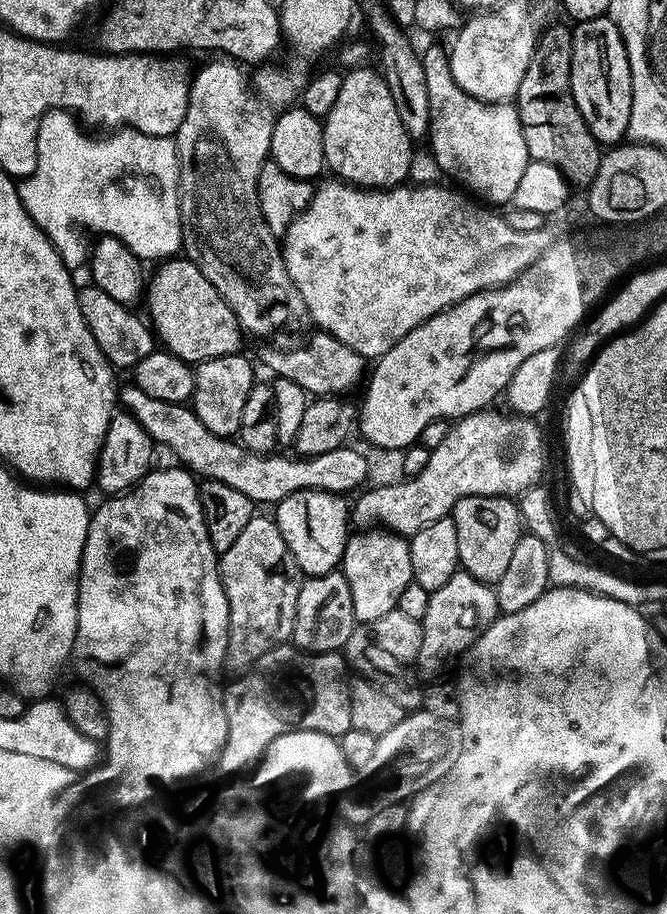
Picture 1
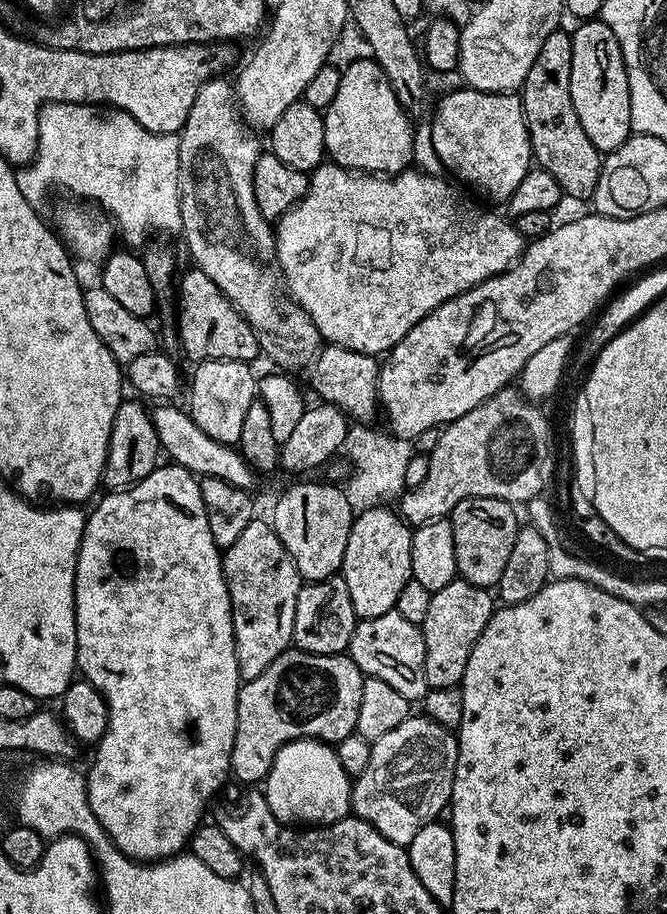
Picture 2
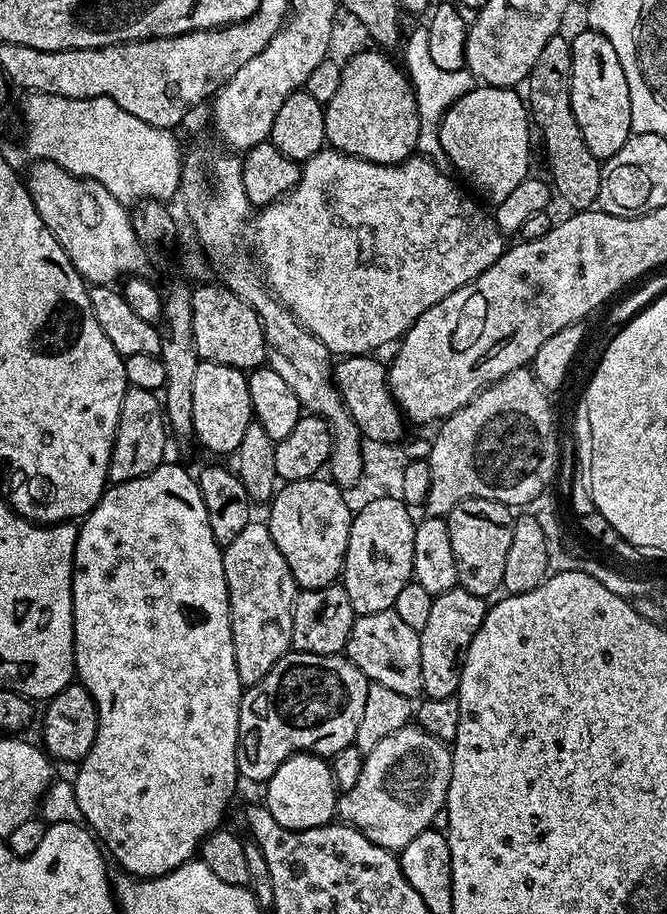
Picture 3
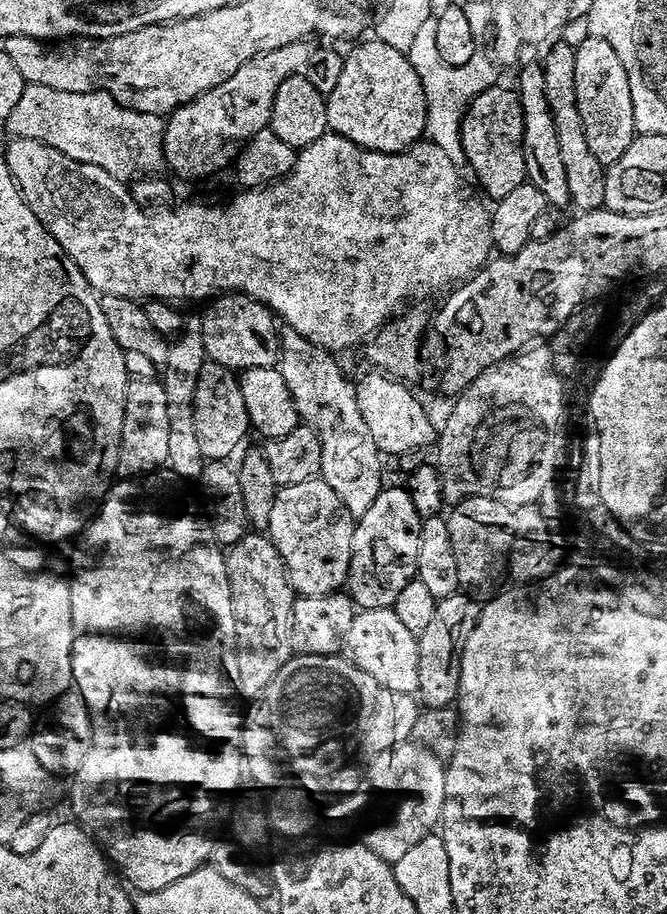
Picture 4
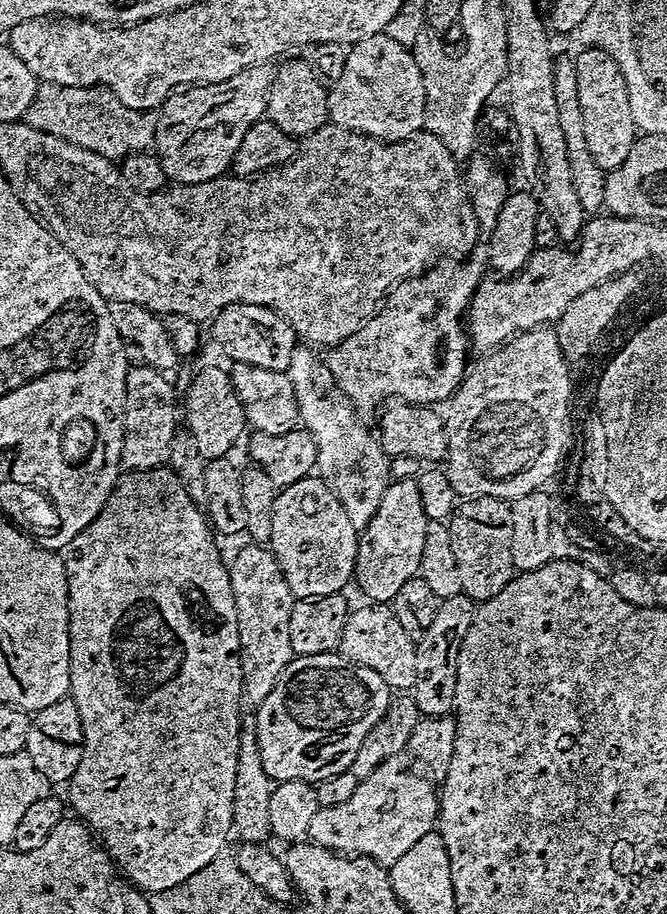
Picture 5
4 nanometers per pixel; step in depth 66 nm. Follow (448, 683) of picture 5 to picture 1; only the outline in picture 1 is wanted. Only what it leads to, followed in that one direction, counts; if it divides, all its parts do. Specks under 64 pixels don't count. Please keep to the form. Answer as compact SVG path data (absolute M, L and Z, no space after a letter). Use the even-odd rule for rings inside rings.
M463 570L456 572L442 590L430 595L430 606L426 606L422 621L425 657L444 664L458 659L463 652L471 653L477 638L493 624L497 615L495 587L478 582L478 578Z

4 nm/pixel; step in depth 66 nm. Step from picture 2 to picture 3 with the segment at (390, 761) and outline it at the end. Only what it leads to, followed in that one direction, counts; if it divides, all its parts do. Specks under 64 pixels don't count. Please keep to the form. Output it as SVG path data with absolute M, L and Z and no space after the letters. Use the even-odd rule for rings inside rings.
M409 726L390 734L390 738L382 738L374 750L370 750L364 757L362 774L358 774L358 782L350 786L348 792L340 792L336 802L336 816L352 828L357 828L370 842L388 848L391 852L399 853L418 834L437 822L436 815L443 813L448 799L450 774L452 773L452 749L445 741L430 735L426 730Z

